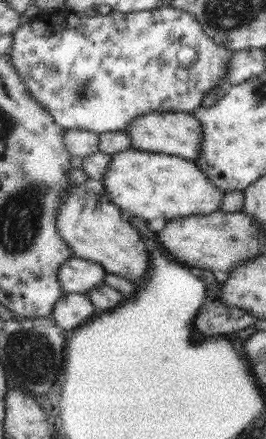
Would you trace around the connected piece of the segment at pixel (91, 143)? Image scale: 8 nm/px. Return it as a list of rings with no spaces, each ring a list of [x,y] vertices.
[[[66,130],[63,138],[66,150],[72,156],[72,167],[76,167],[86,177],[84,181],[90,180],[89,175],[84,173],[81,167],[84,165],[84,159],[88,158],[88,155],[100,152],[99,134],[85,130]]]

